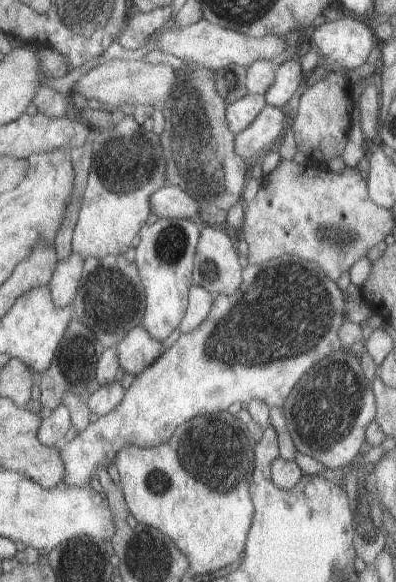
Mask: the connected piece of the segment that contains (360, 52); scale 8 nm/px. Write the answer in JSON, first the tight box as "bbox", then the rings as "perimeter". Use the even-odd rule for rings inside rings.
{"bbox":[310,17,376,69],"perimeter":[[[342,17],[334,23],[320,21],[312,31],[310,31],[310,45],[320,53],[322,59],[332,59],[344,69],[356,69],[366,63],[368,53],[376,47],[376,33],[368,27],[366,19],[360,17]]]}

